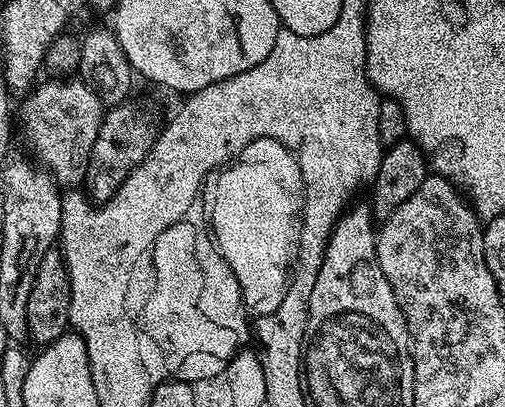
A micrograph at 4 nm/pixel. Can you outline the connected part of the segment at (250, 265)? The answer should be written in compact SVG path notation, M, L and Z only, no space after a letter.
M265 151L257 163L245 163L243 155L233 169L219 177L215 187L215 225L225 251L221 257L222 262L229 265L234 282L240 286L245 305L253 305L257 311L265 314L269 313L269 309L274 312L284 296L281 281L285 263L289 259L291 247L300 245L301 230L304 227L305 183L302 181L302 171L299 167L281 167L281 159L285 159L285 163L295 161L290 155L269 155L269 151Z

